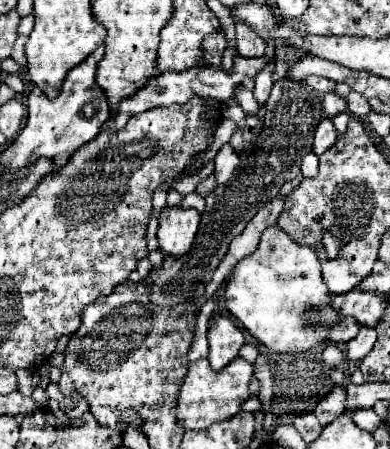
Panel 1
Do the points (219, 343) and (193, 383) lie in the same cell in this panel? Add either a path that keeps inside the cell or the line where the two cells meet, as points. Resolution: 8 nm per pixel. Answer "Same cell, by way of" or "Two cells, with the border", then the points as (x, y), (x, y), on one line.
Two cells, with the border (207, 359), (210, 361), (212, 370), (220, 371), (232, 362), (234, 358), (239, 357)

